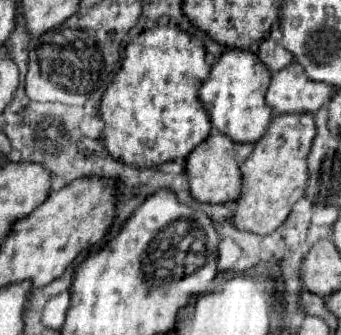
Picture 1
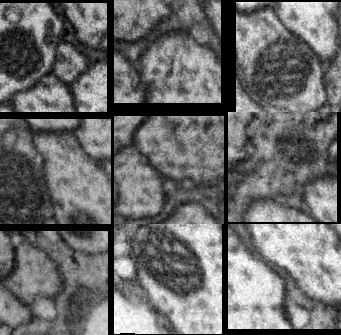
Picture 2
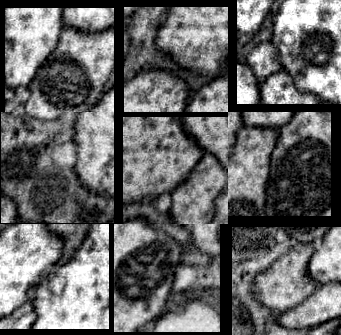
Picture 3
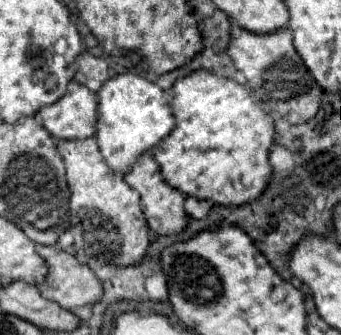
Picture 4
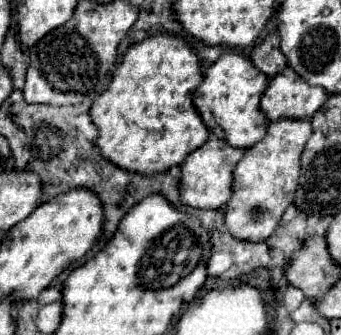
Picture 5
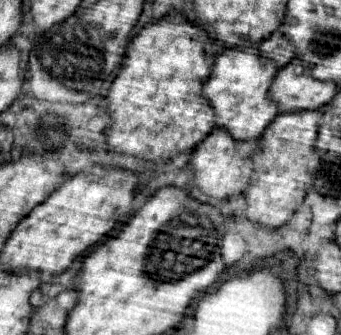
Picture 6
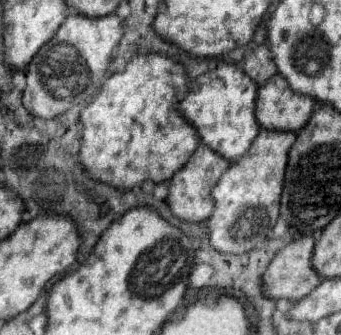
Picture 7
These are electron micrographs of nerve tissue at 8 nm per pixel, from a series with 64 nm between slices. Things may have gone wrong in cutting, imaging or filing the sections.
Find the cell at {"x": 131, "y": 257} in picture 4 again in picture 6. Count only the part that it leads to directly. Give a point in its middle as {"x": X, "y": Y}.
{"x": 289, "y": 161}

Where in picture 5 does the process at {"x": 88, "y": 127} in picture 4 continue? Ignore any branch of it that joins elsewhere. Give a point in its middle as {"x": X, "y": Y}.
{"x": 287, "y": 95}

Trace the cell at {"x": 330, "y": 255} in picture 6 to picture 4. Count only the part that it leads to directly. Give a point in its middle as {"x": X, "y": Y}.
{"x": 67, "y": 283}

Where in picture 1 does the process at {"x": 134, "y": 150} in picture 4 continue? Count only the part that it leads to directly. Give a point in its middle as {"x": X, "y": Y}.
{"x": 235, "y": 93}

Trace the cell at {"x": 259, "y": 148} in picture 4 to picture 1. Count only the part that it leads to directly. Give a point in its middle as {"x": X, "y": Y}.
{"x": 152, "y": 111}

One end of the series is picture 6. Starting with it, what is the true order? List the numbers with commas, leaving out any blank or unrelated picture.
6, 1, 5, 2, 7, 3, 4

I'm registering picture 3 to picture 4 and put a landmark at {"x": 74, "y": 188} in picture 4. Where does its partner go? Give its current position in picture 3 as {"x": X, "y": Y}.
{"x": 256, "y": 180}

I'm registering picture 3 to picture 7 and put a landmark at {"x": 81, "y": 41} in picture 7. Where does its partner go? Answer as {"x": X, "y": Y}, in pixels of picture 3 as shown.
{"x": 85, "y": 49}

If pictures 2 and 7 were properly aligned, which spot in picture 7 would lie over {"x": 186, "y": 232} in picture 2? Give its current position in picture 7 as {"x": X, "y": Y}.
{"x": 148, "y": 234}

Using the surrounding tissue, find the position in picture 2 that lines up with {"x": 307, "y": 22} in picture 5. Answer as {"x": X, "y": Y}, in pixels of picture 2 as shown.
{"x": 26, "y": 25}

